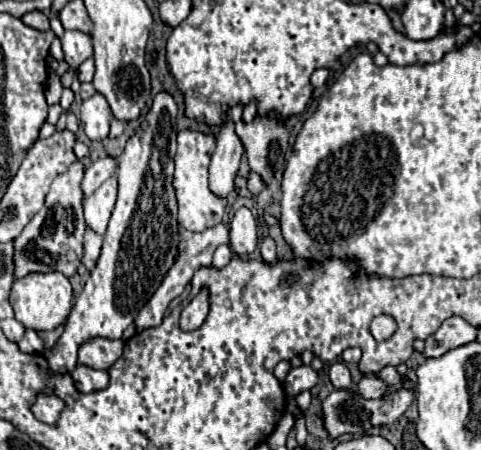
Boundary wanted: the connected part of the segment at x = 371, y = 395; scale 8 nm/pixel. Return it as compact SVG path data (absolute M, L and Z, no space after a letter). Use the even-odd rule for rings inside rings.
M365 375L359 383L357 383L357 391L365 397L365 399L379 399L381 395L385 395L387 385L375 377L375 375Z

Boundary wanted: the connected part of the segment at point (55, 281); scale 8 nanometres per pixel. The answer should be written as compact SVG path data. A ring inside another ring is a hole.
M31 273L23 279L17 279L11 289L11 305L15 311L15 319L33 331L51 331L65 323L71 311L73 291L71 283L63 273Z

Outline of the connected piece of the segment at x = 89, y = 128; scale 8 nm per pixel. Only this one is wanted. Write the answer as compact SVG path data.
M95 93L91 99L83 101L81 105L81 125L85 135L91 141L103 141L109 135L109 121L111 121L111 109L103 95Z

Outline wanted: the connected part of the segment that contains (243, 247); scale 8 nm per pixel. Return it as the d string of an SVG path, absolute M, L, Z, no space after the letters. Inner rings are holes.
M241 207L235 211L233 219L231 219L231 247L239 253L253 253L257 247L257 219L253 217L253 213L247 207Z

